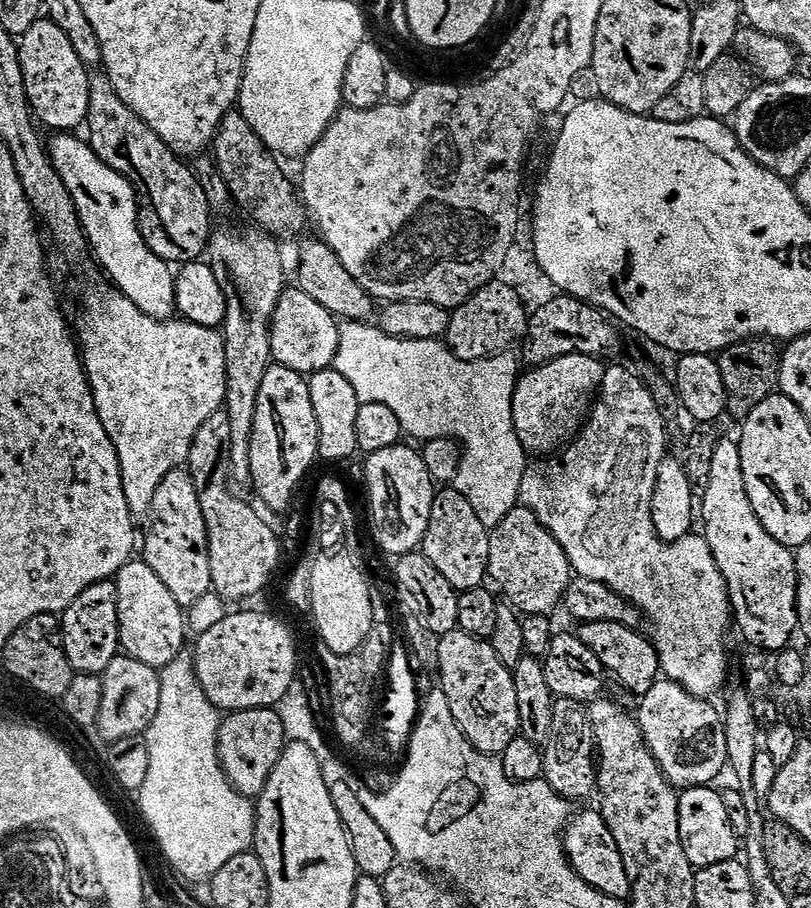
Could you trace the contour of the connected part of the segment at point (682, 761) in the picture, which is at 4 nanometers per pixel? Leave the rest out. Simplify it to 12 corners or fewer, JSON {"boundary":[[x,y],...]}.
{"boundary":[[667,678],[639,697],[669,784],[716,782],[728,763],[715,703]]}

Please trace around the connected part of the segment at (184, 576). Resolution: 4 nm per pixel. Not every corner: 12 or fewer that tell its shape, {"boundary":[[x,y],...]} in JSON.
{"boundary":[[187,467],[162,478],[144,563],[181,606],[213,591],[206,518]]}

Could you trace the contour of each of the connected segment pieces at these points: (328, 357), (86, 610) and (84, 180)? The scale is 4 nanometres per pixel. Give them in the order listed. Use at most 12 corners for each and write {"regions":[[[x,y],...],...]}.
{"regions":[[[281,291],[272,359],[295,372],[333,367],[339,323],[310,294]],[[112,580],[62,614],[73,673],[103,674],[121,651]],[[87,139],[50,140],[107,279],[152,318],[176,272],[140,229],[134,186]]]}

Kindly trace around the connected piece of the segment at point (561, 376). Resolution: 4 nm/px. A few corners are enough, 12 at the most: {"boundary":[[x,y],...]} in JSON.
{"boundary":[[570,354],[517,379],[525,453],[575,440],[604,381],[603,359]]}

